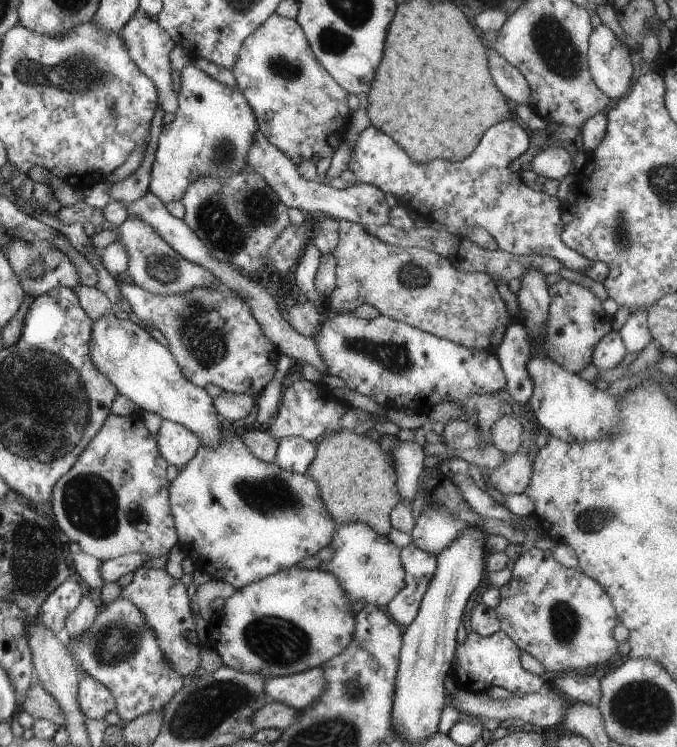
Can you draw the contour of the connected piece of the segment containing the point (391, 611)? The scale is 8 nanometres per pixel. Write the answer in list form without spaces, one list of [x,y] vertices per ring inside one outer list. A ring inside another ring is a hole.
[[[411,542],[399,549],[399,558],[404,570],[404,585],[383,610],[404,628],[413,622],[419,612],[421,599],[437,566],[437,557],[415,548]]]

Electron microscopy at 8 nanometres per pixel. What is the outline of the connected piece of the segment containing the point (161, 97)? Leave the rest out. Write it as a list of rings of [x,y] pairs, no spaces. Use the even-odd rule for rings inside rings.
[[[137,8],[133,12],[133,16],[122,26],[118,32],[119,38],[123,40],[125,44],[125,50],[127,50],[127,56],[129,60],[133,60],[135,66],[139,68],[145,76],[148,76],[157,89],[157,108],[161,111],[170,112],[174,114],[177,110],[178,102],[176,94],[172,90],[171,82],[171,66],[169,66],[169,52],[171,48],[175,46],[173,40],[169,38],[169,34],[165,32],[164,28],[161,28],[155,18],[147,17],[144,12]]]

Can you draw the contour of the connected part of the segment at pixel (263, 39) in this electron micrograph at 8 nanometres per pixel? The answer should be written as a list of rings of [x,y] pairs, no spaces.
[[[273,13],[263,24],[253,29],[241,42],[237,60],[230,68],[237,89],[248,102],[258,129],[265,140],[281,150],[295,166],[309,158],[330,158],[344,138],[350,110],[347,95],[327,71],[317,62],[302,28],[296,20],[286,19]]]

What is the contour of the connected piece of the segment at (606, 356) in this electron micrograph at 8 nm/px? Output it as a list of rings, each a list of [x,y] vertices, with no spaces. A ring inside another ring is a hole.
[[[610,330],[597,341],[592,352],[592,364],[601,370],[617,367],[627,361],[625,345],[620,334]]]

